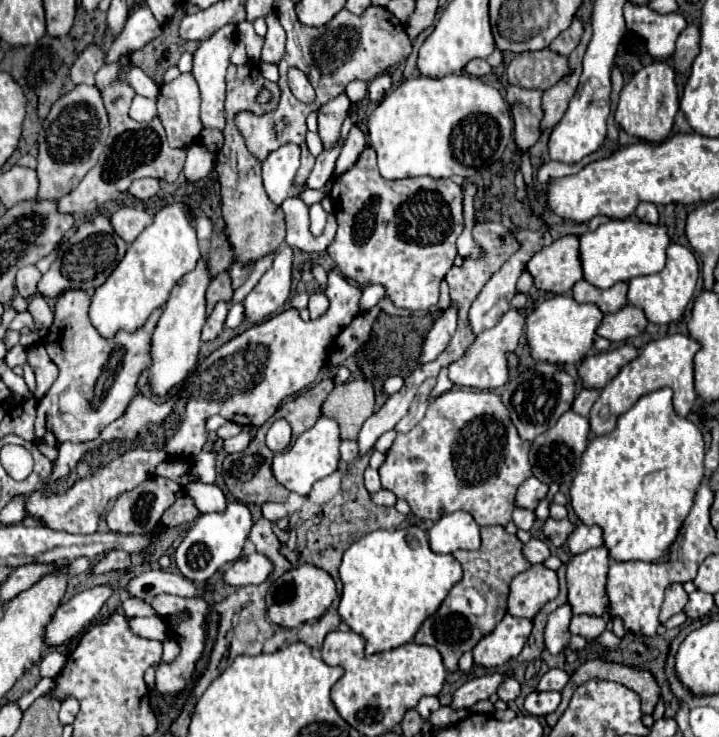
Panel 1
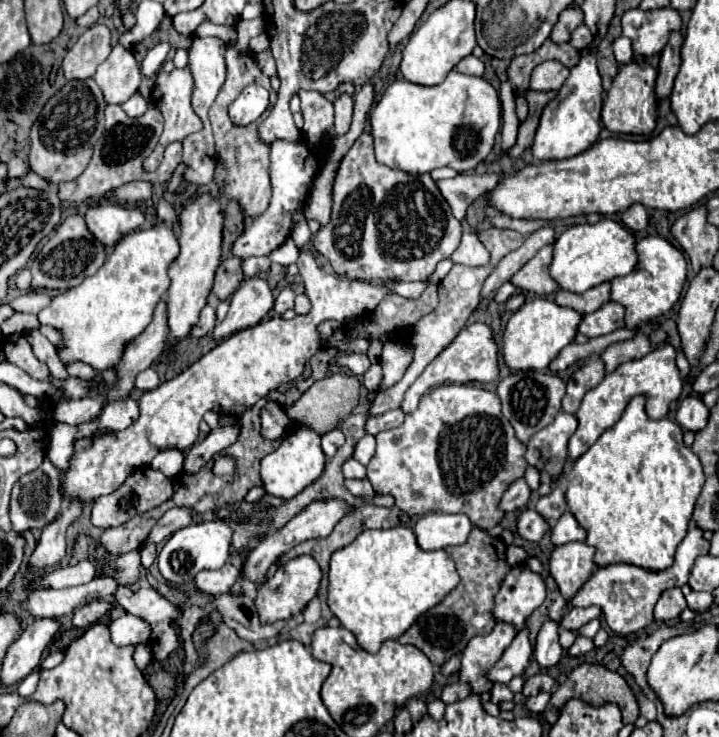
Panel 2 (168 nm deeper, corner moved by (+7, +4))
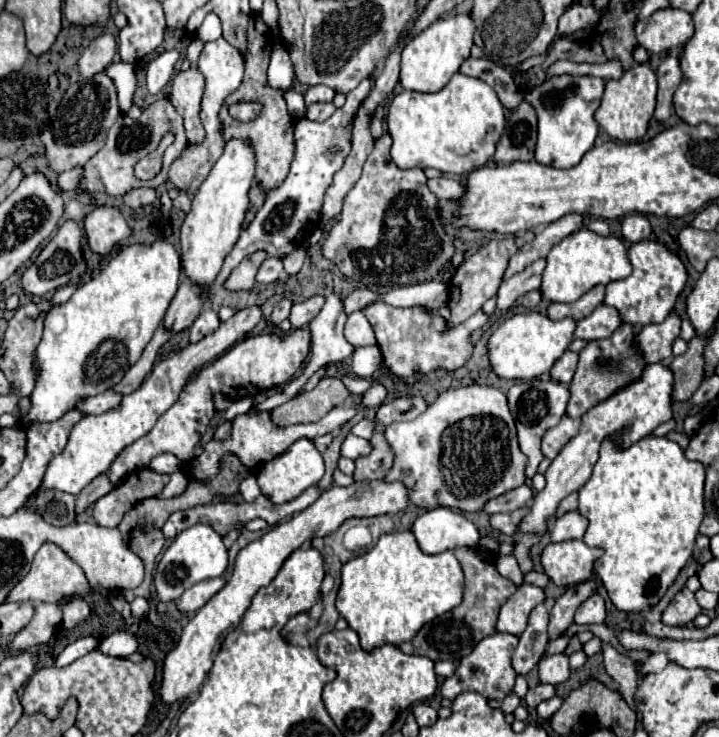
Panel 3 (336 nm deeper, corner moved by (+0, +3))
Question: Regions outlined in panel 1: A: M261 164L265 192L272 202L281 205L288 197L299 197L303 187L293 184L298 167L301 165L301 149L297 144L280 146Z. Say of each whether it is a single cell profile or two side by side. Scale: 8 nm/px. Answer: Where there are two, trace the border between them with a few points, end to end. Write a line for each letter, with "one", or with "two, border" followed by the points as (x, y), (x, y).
A: one

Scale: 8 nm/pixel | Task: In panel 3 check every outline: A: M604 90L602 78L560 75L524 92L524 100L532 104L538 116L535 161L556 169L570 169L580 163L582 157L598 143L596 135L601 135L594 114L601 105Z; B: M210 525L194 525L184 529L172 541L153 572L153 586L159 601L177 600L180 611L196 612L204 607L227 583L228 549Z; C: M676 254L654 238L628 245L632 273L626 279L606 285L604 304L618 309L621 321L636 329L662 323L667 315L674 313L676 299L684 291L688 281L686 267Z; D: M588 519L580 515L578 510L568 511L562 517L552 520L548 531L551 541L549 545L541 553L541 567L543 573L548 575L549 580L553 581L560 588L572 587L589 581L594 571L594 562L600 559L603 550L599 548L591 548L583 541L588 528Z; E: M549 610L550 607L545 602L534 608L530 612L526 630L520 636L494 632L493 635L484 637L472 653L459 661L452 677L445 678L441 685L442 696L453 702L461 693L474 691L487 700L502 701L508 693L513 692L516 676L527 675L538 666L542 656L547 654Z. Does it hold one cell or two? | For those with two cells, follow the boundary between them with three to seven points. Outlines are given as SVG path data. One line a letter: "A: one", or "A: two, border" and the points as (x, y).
A: one
B: two, border (224, 575), (203, 578), (189, 586), (176, 599)
C: one
D: two, border (582, 540), (572, 539), (552, 542)
E: two, border (519, 636), (517, 645), (513, 649), (510, 658), (511, 667), (517, 674)

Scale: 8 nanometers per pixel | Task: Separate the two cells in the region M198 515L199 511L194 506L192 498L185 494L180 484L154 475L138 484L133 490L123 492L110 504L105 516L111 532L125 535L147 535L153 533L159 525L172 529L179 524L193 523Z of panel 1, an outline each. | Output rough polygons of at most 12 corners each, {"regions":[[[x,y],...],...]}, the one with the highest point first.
{"regions":[[[151,476],[106,511],[111,532],[147,535],[184,488]],[[182,492],[162,515],[160,525],[172,529],[193,523],[199,511]]]}

